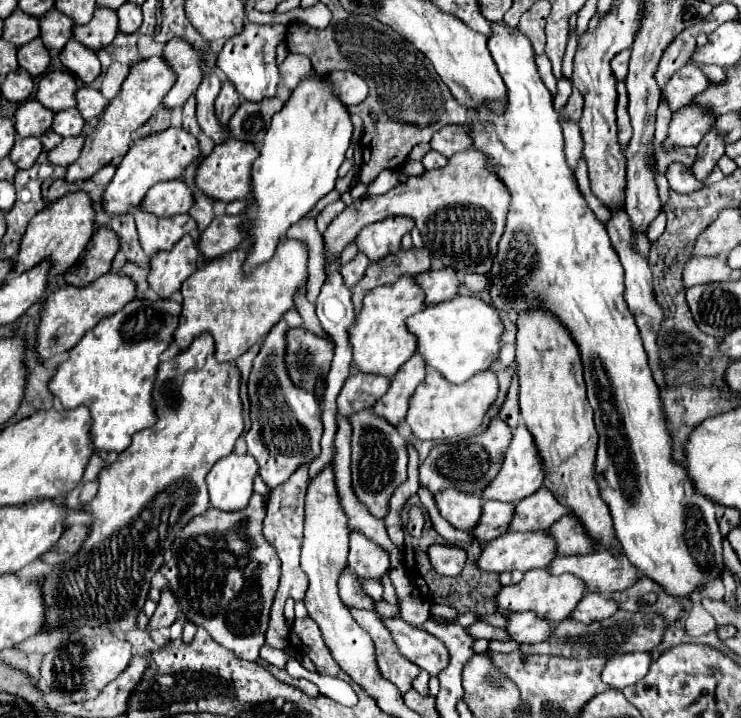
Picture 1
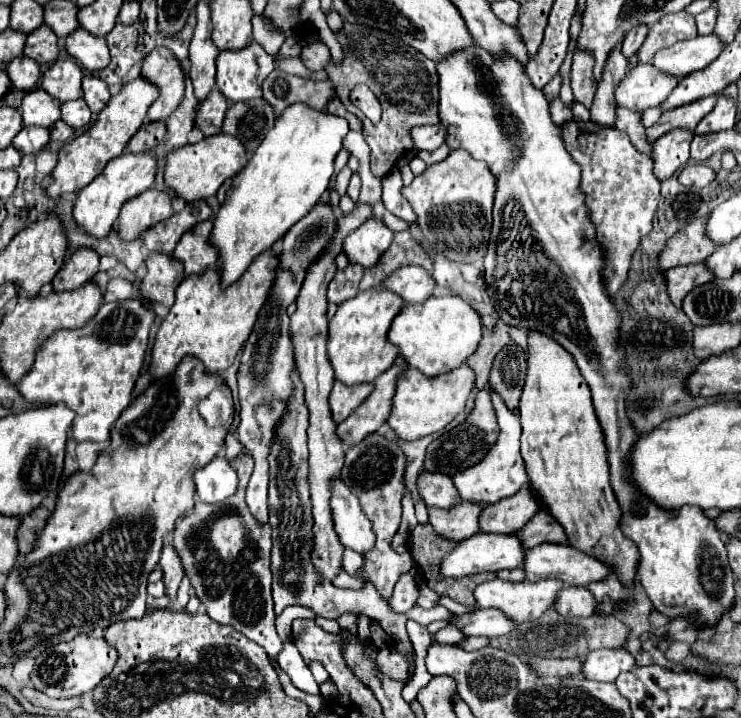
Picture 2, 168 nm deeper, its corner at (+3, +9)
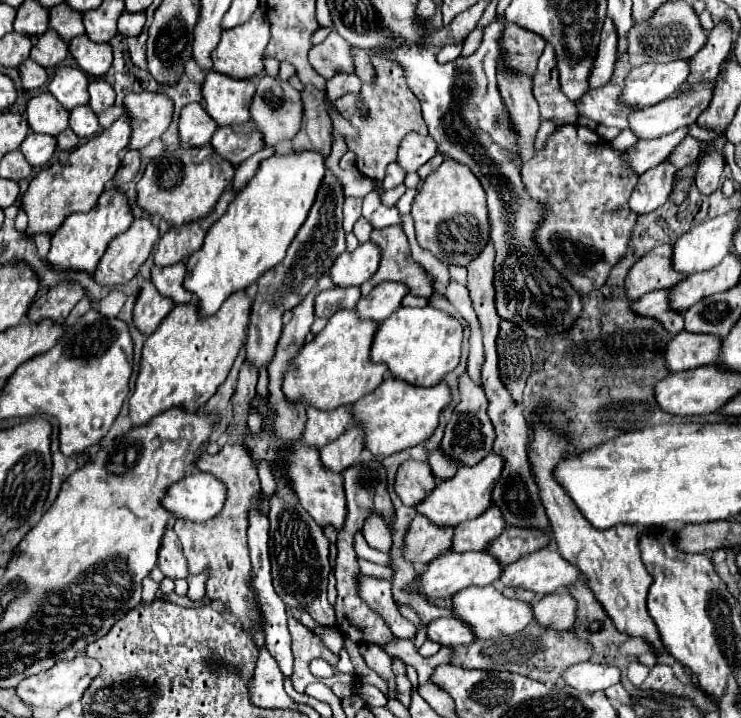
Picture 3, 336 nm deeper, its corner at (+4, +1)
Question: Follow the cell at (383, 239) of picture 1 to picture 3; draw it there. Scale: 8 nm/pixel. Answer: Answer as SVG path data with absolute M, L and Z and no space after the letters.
M360 244L354 252L344 252L330 268L330 280L334 286L362 286L376 272L380 262L380 250L370 244Z

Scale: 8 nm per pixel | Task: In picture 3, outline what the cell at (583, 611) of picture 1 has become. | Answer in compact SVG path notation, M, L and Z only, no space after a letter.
M566 592L548 594L532 604L532 614L534 614L536 624L562 632L562 630L572 628L574 624L576 602L572 602L572 598L568 598Z

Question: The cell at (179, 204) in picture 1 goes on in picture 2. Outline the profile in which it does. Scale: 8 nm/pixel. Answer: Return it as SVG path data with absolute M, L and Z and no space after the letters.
M149 188L139 196L127 200L119 214L119 232L123 240L135 240L153 224L167 220L173 214L173 196Z

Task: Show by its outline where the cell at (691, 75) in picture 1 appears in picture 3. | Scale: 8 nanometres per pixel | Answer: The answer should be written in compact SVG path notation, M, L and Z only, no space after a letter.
M604 84L596 90L582 94L576 100L578 114L584 118L590 118L596 124L616 126L620 130L628 128L626 118L628 118L630 110L624 110L624 106L616 104L616 94L620 94L618 84Z

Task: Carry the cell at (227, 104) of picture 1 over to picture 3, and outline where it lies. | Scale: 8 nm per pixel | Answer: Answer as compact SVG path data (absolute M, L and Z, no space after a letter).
M188 104L182 108L178 120L178 138L182 146L208 146L216 128L216 122L212 122L212 118L204 114L204 106Z

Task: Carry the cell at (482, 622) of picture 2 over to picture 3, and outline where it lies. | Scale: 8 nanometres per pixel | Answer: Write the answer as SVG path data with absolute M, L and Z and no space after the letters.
M436 618L426 626L426 638L432 642L438 642L440 646L458 646L474 642L472 630L464 626L464 622L456 622L456 618Z

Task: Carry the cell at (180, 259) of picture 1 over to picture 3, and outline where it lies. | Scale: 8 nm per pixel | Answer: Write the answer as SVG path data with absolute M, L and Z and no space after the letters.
M146 280L134 304L132 322L144 336L150 336L170 310L172 302L168 302L168 298L160 298L160 294L156 294L156 288Z

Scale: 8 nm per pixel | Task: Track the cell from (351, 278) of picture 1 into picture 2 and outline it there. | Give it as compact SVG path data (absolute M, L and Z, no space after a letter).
M349 264L347 268L339 270L335 274L335 278L331 280L329 290L327 290L329 302L339 306L345 300L353 298L359 292L359 280L363 278L363 272L365 272L365 268L359 266L359 264Z

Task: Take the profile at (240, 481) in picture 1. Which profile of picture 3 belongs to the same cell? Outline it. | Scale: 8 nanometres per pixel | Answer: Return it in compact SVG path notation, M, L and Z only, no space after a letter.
M194 470L174 482L160 504L178 520L204 522L222 510L224 486L220 486L212 474Z

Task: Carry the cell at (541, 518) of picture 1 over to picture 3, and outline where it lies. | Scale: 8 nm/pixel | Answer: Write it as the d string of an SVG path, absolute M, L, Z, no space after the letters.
M490 506L480 518L462 522L460 526L454 528L454 538L452 538L452 552L480 552L492 538L496 538L504 530L504 520L500 518L500 510L496 506Z

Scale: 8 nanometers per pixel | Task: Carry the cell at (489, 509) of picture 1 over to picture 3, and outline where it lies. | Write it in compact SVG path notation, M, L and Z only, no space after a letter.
M416 514L404 536L402 552L406 562L418 566L428 564L432 558L446 552L448 546L452 546L452 528L432 526L426 518Z

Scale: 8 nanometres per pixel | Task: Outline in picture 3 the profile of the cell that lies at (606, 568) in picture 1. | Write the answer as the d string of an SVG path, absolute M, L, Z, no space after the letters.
M542 548L504 566L500 582L502 586L524 588L546 596L576 582L578 576L580 572L572 564L564 562L564 558L556 550Z

